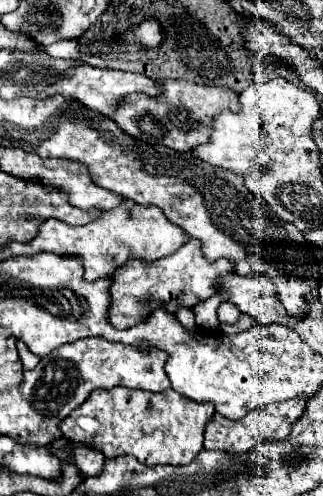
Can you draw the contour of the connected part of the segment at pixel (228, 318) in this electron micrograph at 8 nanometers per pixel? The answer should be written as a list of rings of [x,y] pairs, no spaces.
[[[220,303],[218,307],[218,321],[224,325],[234,325],[240,319],[240,311],[236,309],[236,305],[226,305]]]

